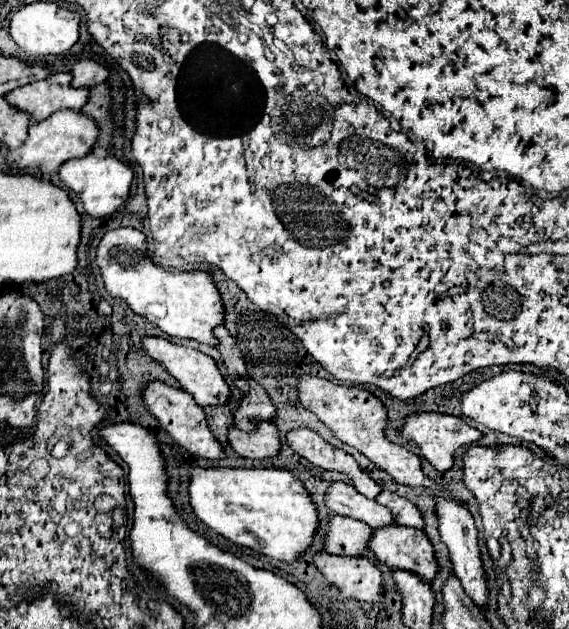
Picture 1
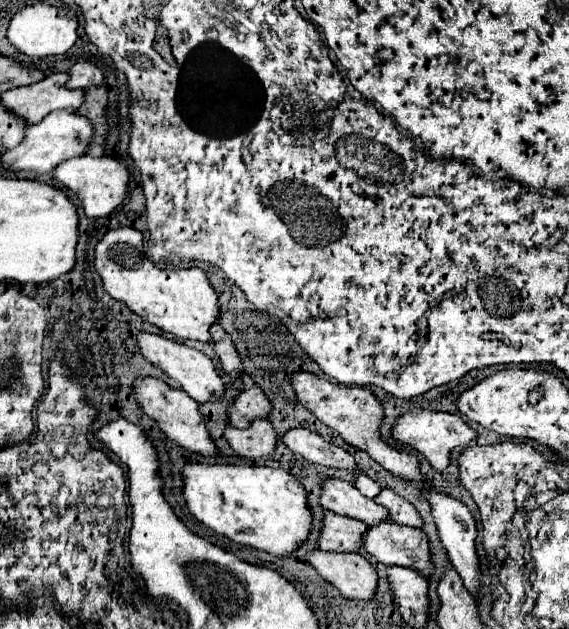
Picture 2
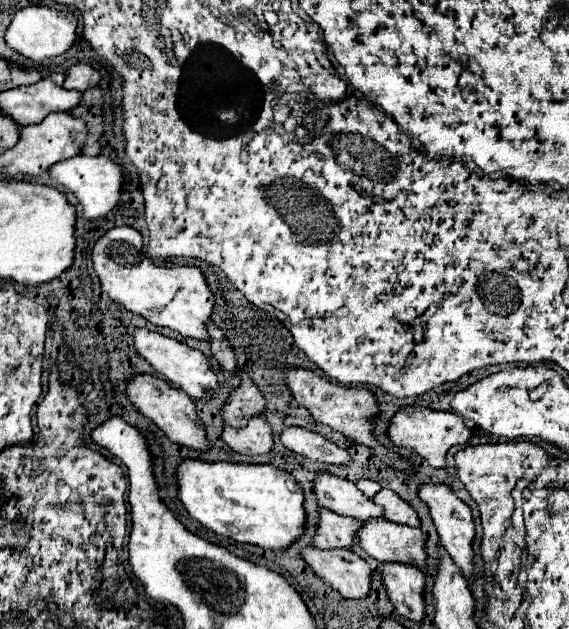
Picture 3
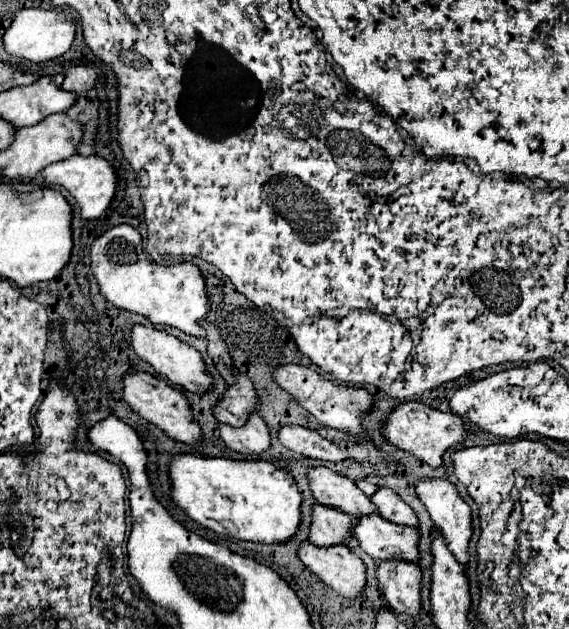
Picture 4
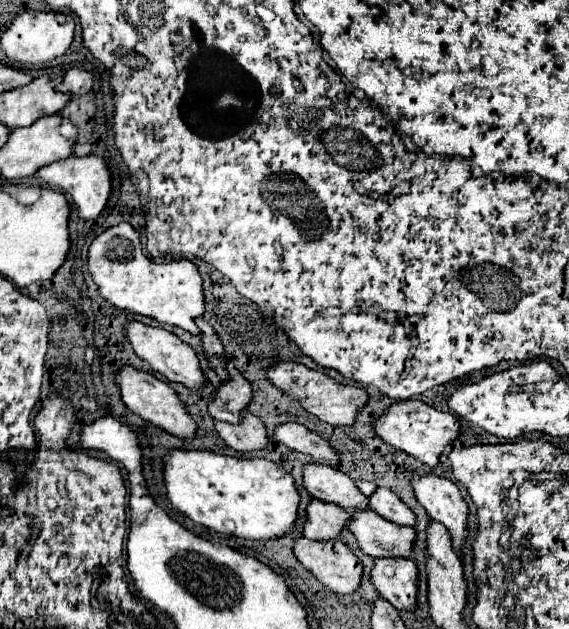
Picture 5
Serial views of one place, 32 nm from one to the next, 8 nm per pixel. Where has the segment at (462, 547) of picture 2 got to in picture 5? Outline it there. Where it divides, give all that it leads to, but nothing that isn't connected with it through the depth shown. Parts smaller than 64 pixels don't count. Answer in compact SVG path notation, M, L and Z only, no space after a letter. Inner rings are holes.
M416 474L412 478L412 488L414 488L414 494L416 494L416 500L424 506L424 510L428 512L430 518L442 522L450 534L452 534L452 546L456 548L456 552L460 554L460 546L464 544L466 540L466 516L468 516L468 506L458 490L458 486L454 482L450 482L448 478L442 478L442 476L436 476L436 474Z

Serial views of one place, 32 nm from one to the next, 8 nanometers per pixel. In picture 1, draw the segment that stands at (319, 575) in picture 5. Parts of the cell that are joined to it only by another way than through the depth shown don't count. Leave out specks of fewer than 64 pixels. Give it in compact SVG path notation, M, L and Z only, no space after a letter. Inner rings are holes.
M316 552L314 566L334 584L342 596L364 602L378 602L382 590L382 578L376 564L366 556L340 556L328 552Z

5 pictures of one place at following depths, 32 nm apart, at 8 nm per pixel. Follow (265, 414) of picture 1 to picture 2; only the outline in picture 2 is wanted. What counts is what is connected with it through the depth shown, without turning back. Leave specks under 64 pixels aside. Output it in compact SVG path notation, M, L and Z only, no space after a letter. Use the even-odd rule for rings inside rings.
M244 374L244 388L236 394L232 406L228 406L228 424L234 428L248 428L252 420L266 418L268 412L268 398L254 384L254 380Z

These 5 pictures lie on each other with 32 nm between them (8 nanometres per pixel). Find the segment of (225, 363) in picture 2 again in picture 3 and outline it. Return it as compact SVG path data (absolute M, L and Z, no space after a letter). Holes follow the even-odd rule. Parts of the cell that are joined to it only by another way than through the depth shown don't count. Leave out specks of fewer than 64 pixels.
M208 322L206 326L208 326L208 334L210 334L210 352L212 352L212 356L220 362L220 366L224 370L228 370L228 372L236 370L236 358L234 358L234 352L230 348L228 340L224 338L224 332L218 326L214 326L212 322Z

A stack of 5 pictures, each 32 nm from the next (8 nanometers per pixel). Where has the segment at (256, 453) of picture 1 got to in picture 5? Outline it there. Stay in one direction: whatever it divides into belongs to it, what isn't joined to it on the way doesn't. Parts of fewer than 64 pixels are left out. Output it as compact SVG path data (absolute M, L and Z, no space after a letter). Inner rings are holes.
M248 410L242 414L240 424L228 424L228 422L214 420L214 430L226 442L226 446L238 452L260 450L260 448L266 448L268 444L268 436L266 436L266 428L262 420Z

